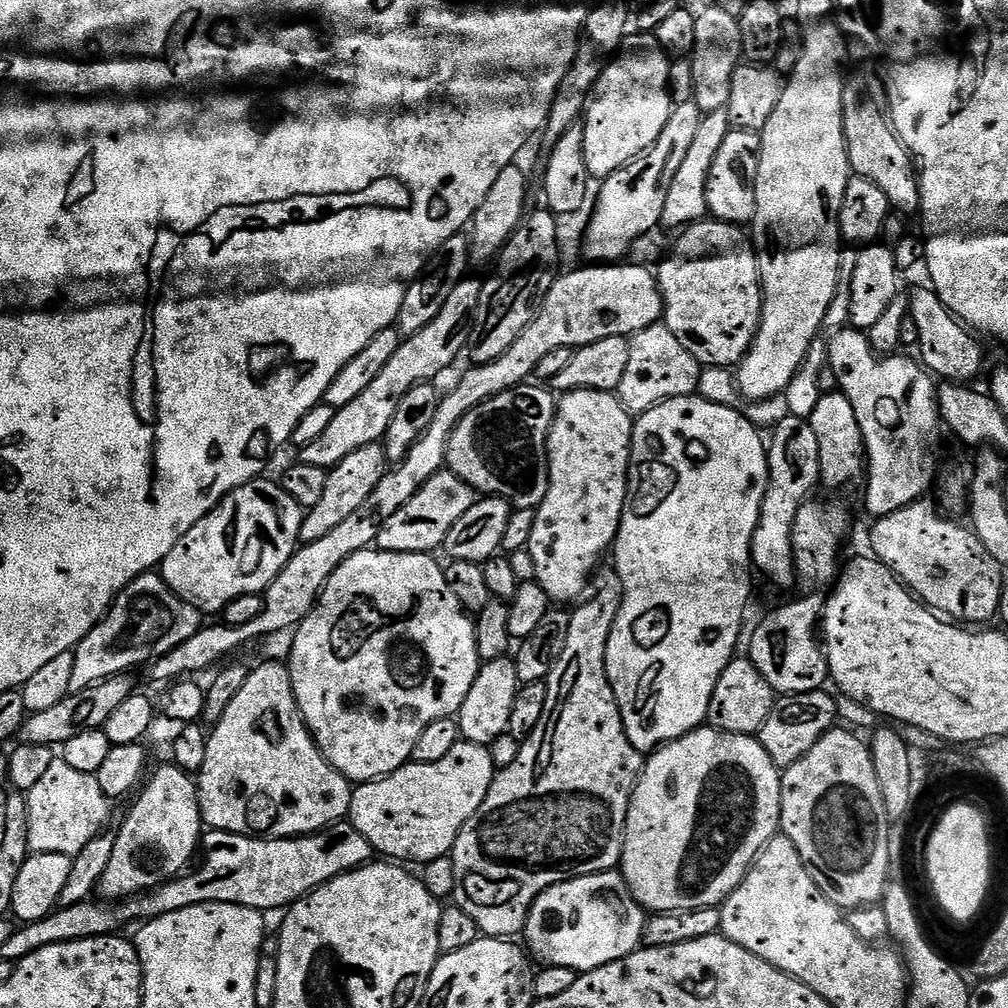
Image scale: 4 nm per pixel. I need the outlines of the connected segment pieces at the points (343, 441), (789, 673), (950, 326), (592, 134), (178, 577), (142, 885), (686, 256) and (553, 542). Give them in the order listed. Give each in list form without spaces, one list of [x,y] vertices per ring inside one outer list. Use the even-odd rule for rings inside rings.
[[[479,279],[460,280],[458,286],[450,290],[450,298],[446,298],[442,310],[438,310],[438,318],[429,324],[419,325],[409,340],[407,337],[407,346],[400,347],[398,354],[386,362],[382,374],[378,374],[378,378],[374,378],[374,382],[370,382],[370,386],[366,386],[366,390],[354,398],[354,402],[336,409],[330,427],[322,433],[322,438],[314,438],[310,446],[299,449],[299,463],[331,470],[342,462],[342,458],[350,458],[354,450],[362,450],[362,446],[383,441],[402,397],[416,384],[435,381],[435,376],[446,371],[455,362],[456,355],[465,351],[483,289]],[[408,344],[412,348],[408,348]]]
[[[804,596],[776,608],[752,632],[750,659],[755,668],[770,682],[773,692],[797,696],[803,692],[818,692],[830,680],[828,657],[818,639],[818,621],[825,601],[816,596]]]
[[[924,286],[908,296],[908,314],[916,327],[916,348],[921,365],[933,377],[944,382],[972,382],[984,364],[984,352],[977,337],[953,316],[942,298],[931,287]]]
[[[632,34],[605,66],[604,73],[597,81],[595,91],[592,92],[582,117],[584,153],[589,177],[603,178],[622,170],[627,164],[642,156],[647,148],[654,146],[654,142],[658,142],[658,134],[666,130],[666,118],[670,118],[674,107],[668,93],[669,63],[670,57],[660,49],[655,35]]]
[[[257,478],[241,488],[235,488],[230,495],[221,500],[220,505],[198,526],[181,536],[179,542],[170,550],[162,565],[162,579],[178,599],[189,604],[197,613],[223,613],[225,606],[239,596],[255,596],[263,593],[274,582],[277,574],[284,569],[289,558],[296,553],[301,543],[300,531],[306,512],[286,494],[279,483]]]
[[[165,764],[165,768],[160,768],[153,776],[151,773],[147,777],[146,783],[135,797],[136,805],[129,810],[124,825],[119,825],[114,854],[110,854],[110,862],[98,885],[99,895],[104,895],[101,897],[109,901],[115,902],[151,892],[161,884],[175,880],[193,863],[192,855],[195,852],[197,855],[198,845],[202,840],[197,781],[175,764]]]
[[[711,218],[687,225],[677,236],[680,237],[672,253],[660,264],[658,283],[664,299],[662,323],[701,365],[731,369],[743,361],[752,339],[760,331],[762,289],[753,241],[743,227]]]
[[[576,390],[574,392],[563,393],[559,397],[556,406],[556,416],[552,419],[552,428],[548,431],[546,441],[546,459],[548,462],[548,489],[546,490],[546,498],[542,498],[539,508],[536,509],[536,517],[534,518],[534,530],[530,530],[530,542],[528,543],[527,552],[530,558],[534,558],[534,570],[536,571],[535,583],[542,586],[542,590],[546,590],[549,601],[558,603],[560,606],[568,606],[571,600],[579,601],[585,595],[584,587],[588,584],[588,579],[592,576],[592,571],[596,568],[596,563],[600,560],[600,555],[604,551],[613,547],[616,539],[616,531],[620,529],[620,519],[622,518],[622,510],[624,503],[628,497],[628,463],[630,462],[630,450],[632,449],[632,426],[633,417],[620,404],[619,395],[611,392],[599,392],[598,390]]]

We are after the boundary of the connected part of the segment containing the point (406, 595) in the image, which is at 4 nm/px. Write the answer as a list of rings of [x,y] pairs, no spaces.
[[[365,550],[346,558],[346,562],[342,562],[342,566],[338,566],[338,570],[334,570],[334,574],[326,582],[324,591],[320,593],[319,601],[313,606],[311,614],[295,629],[292,657],[287,657],[286,663],[292,674],[292,693],[296,696],[300,716],[315,738],[320,753],[350,782],[380,780],[409,763],[422,730],[426,730],[426,726],[430,726],[430,722],[435,720],[455,717],[460,711],[462,702],[466,702],[466,694],[470,694],[470,686],[474,686],[474,678],[480,672],[482,662],[478,658],[476,625],[473,617],[464,611],[458,598],[454,598],[454,590],[450,590],[444,577],[444,568],[435,560],[436,558],[427,552],[379,550]]]

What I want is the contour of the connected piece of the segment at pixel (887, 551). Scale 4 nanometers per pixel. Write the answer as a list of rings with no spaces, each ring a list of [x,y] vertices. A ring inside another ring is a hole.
[[[917,502],[889,516],[879,517],[872,528],[871,555],[894,573],[897,580],[915,594],[933,612],[968,626],[984,626],[987,620],[996,620],[1000,611],[1000,596],[1006,577],[998,562],[987,553],[986,548],[971,527],[955,524],[947,515],[939,516],[932,504]]]

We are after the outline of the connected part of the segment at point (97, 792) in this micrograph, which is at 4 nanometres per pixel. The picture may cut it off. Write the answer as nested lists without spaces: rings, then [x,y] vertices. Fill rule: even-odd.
[[[63,758],[53,759],[50,770],[26,793],[26,815],[28,817],[28,850],[35,854],[66,854],[76,856],[109,823],[109,797],[102,794],[102,786],[98,786],[95,775],[91,772],[74,770]]]

